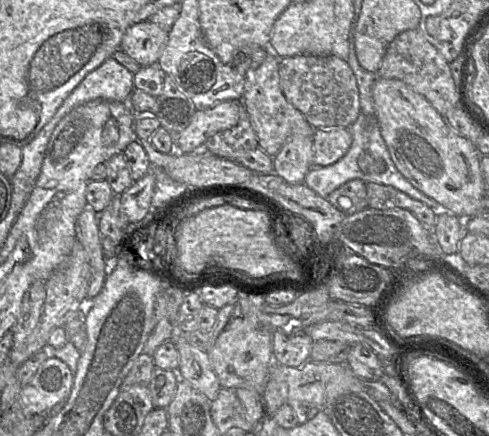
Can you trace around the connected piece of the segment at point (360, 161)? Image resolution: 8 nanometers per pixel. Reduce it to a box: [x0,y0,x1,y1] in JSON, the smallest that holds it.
[304,113,450,216]

